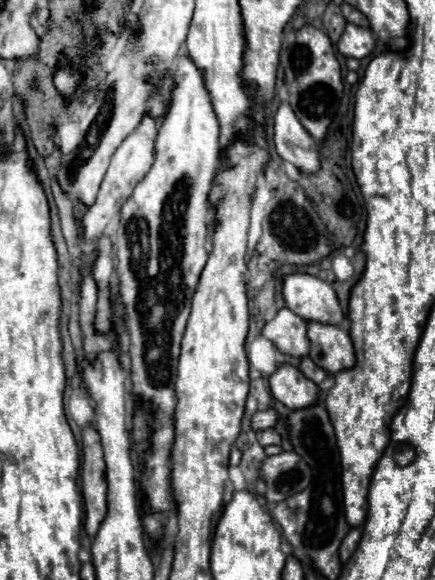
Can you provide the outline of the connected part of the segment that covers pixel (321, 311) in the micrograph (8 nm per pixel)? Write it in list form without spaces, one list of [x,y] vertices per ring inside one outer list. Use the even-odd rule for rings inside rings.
[[[293,273],[283,281],[287,307],[305,321],[341,325],[345,315],[329,283],[307,273]]]

